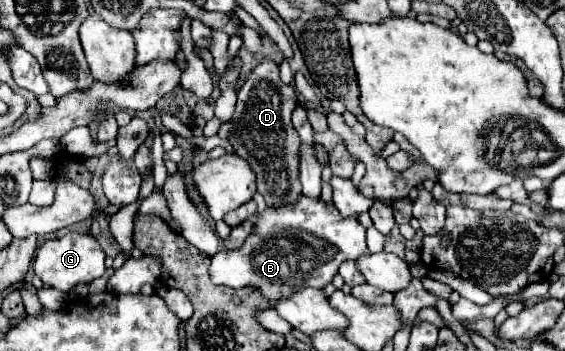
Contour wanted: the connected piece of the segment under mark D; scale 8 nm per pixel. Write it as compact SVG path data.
M263 60L237 90L237 104L233 120L221 124L217 136L231 142L235 154L245 158L257 174L257 190L263 194L267 206L281 208L297 204L301 196L299 182L299 136L291 124L291 112L299 104L293 86L279 80L279 66Z

